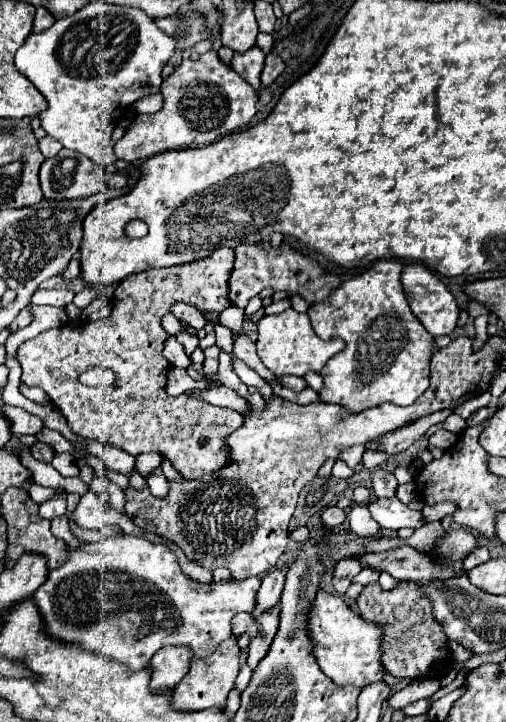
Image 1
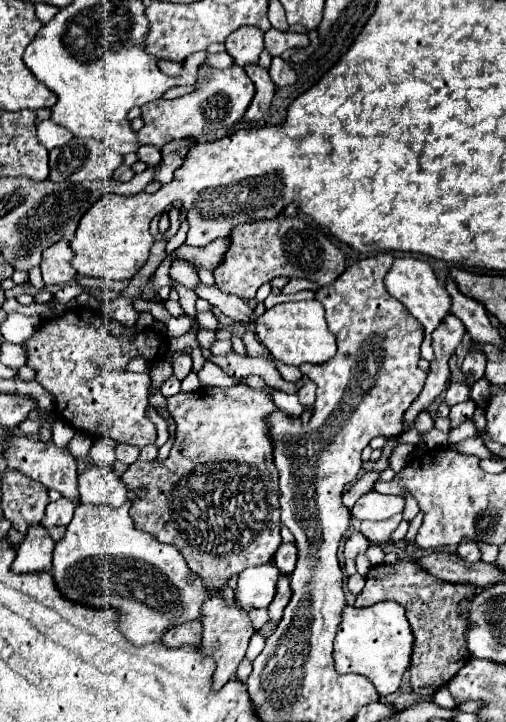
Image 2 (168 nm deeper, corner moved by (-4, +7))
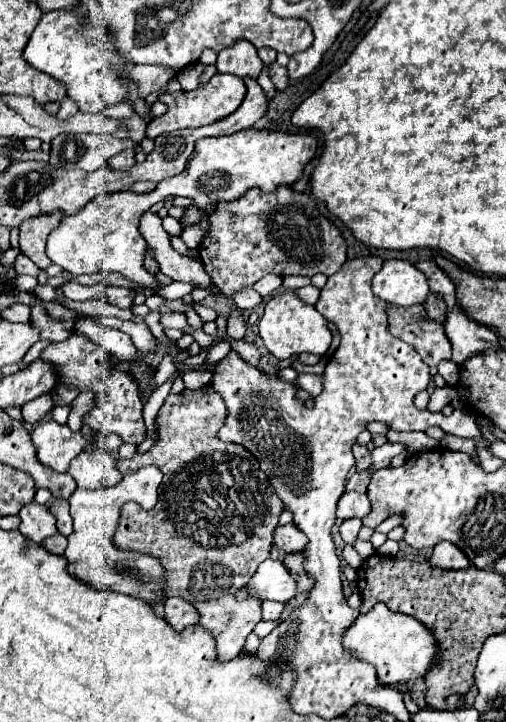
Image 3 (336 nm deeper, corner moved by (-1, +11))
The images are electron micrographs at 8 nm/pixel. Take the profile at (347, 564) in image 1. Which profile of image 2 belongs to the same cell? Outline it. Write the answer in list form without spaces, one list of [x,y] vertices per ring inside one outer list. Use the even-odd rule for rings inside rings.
[[[352,532],[350,538],[348,538],[346,544],[344,544],[344,556],[346,556],[346,558],[356,558],[358,554],[366,552],[368,546],[370,546],[370,542],[364,538],[362,532]]]

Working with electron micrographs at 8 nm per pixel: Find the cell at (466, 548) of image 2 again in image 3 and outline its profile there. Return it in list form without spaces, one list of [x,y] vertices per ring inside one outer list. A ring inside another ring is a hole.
[[[439,542],[433,548],[433,554],[431,554],[429,562],[435,568],[447,568],[447,570],[461,570],[461,568],[471,566],[469,558],[453,542]]]

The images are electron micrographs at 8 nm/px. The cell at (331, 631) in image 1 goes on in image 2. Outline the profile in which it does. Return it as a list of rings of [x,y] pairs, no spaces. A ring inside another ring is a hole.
[[[378,602],[362,610],[346,606],[334,640],[336,670],[340,674],[364,674],[372,680],[380,696],[388,696],[400,688],[402,676],[410,668],[412,644],[414,636],[410,624],[398,602]]]

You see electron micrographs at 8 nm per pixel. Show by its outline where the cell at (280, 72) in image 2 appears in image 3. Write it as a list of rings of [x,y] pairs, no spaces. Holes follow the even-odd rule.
[[[273,62],[273,64],[269,66],[269,78],[271,78],[271,82],[275,84],[277,90],[285,90],[285,88],[289,86],[289,74],[287,74],[287,68],[279,66],[277,62]]]

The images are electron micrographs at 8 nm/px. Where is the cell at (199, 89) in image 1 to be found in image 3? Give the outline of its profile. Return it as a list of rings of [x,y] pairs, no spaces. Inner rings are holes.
[[[219,72],[215,76],[211,76],[211,80],[207,84],[199,86],[193,92],[175,92],[175,94],[165,92],[165,94],[159,96],[159,102],[167,104],[167,112],[149,122],[147,138],[153,140],[159,134],[173,132],[173,130],[179,130],[179,128],[197,128],[197,126],[213,124],[213,122],[233,114],[241,106],[245,94],[247,94],[247,88],[245,88],[243,78],[231,76],[231,74],[219,74]]]

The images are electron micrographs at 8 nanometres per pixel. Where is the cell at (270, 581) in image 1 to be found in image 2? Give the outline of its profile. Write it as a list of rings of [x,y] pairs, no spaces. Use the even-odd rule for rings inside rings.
[[[282,544],[274,554],[274,564],[282,574],[292,574],[296,566],[296,556],[298,556],[298,550],[294,544]]]

